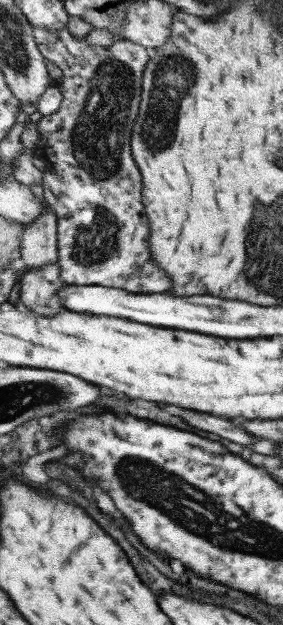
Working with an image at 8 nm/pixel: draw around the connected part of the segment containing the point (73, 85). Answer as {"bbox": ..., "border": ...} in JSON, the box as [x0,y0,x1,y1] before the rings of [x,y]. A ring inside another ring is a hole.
{"bbox":[34,28,174,293],"border":[[[35,28],[34,39],[44,54],[46,59],[54,61],[56,65],[62,67],[64,78],[58,83],[58,88],[62,93],[62,103],[60,109],[52,115],[42,117],[39,121],[40,141],[38,150],[35,152],[37,159],[42,165],[44,172],[42,191],[45,203],[50,204],[54,208],[54,212],[58,214],[58,237],[59,237],[59,260],[58,264],[62,266],[62,279],[71,285],[101,285],[109,288],[122,288],[132,293],[166,293],[172,289],[174,280],[172,276],[158,266],[152,260],[152,250],[150,250],[152,237],[152,226],[150,226],[150,218],[146,214],[146,204],[143,199],[143,175],[142,170],[138,167],[138,163],[134,159],[132,153],[132,138],[134,133],[134,125],[138,119],[139,110],[142,102],[143,79],[144,72],[148,67],[148,62],[152,56],[152,51],[147,47],[136,45],[130,40],[113,42],[112,46],[101,46],[89,43],[86,37],[78,41],[67,28],[60,31],[49,31],[48,28]]]}

